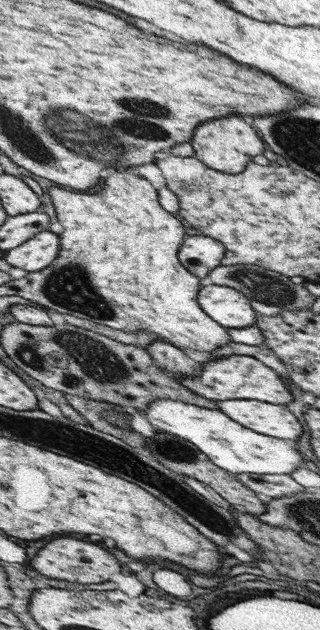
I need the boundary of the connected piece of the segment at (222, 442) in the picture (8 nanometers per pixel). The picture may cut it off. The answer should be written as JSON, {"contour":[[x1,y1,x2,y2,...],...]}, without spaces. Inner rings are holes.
{"contour":[[156,399,141,412,155,432,167,432,187,440,203,452,215,466,225,472,242,476,251,474,292,474,302,468,304,458,296,449,296,441,286,441,258,434,238,424,220,409,209,409,179,400]]}

